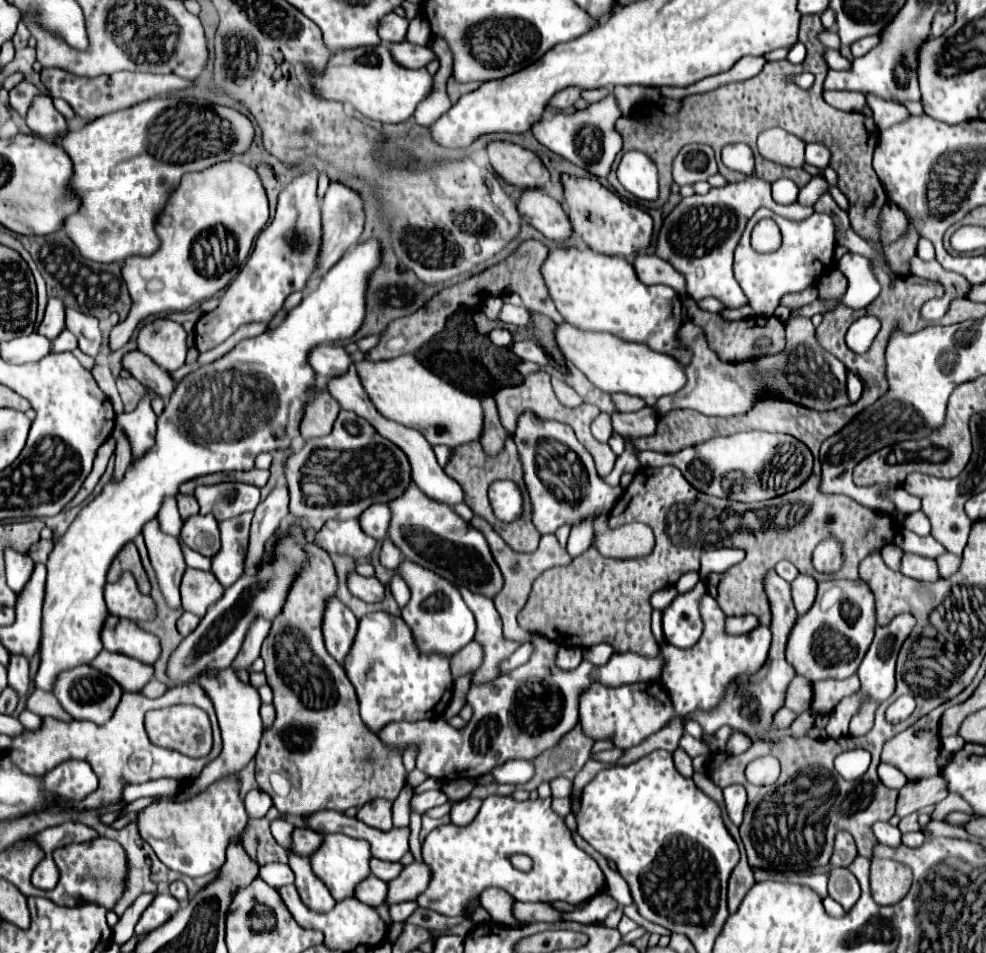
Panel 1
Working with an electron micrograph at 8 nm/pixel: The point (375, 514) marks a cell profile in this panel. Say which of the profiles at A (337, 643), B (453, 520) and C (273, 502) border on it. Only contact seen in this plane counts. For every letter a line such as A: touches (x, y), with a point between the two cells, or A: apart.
A: apart
B: touches (389, 520)
C: apart

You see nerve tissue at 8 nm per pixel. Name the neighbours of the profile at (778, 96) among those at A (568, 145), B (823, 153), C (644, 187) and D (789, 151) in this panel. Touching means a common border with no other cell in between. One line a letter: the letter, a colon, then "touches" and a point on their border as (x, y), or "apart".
A: touches (619, 132)
B: touches (825, 145)
C: touches (646, 154)
D: touches (771, 128)

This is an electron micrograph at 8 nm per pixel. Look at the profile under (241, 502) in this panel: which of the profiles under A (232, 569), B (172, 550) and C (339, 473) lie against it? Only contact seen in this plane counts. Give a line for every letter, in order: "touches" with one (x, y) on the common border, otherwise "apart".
A: touches (235, 517)
B: apart
C: apart

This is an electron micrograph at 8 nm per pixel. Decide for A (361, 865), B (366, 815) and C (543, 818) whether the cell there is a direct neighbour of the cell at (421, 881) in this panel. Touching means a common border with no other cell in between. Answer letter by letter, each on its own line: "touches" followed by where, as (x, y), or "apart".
A: apart
B: apart
C: touches (429, 880)

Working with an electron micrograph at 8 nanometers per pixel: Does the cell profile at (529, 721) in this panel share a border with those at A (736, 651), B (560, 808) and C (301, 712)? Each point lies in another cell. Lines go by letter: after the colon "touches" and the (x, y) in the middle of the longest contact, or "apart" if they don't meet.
A: touches (661, 666)
B: apart
C: touches (386, 743)

